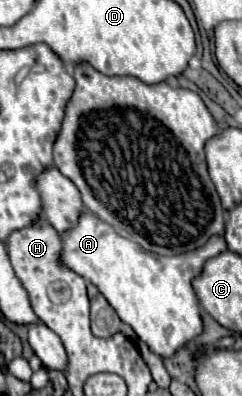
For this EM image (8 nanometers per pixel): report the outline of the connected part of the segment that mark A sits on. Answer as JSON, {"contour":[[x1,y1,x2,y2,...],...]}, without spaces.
{"contour":[[86,212,80,216,74,228,62,234,62,242,62,262,84,280,92,282,116,310,120,320,126,322,136,332,136,336,146,342,148,348,160,358,172,358,178,348,202,334,204,322,192,280,202,274,206,260,226,250,226,240,222,236,212,236,202,248,194,252,158,256,146,252,134,240,116,234,110,224]]}

